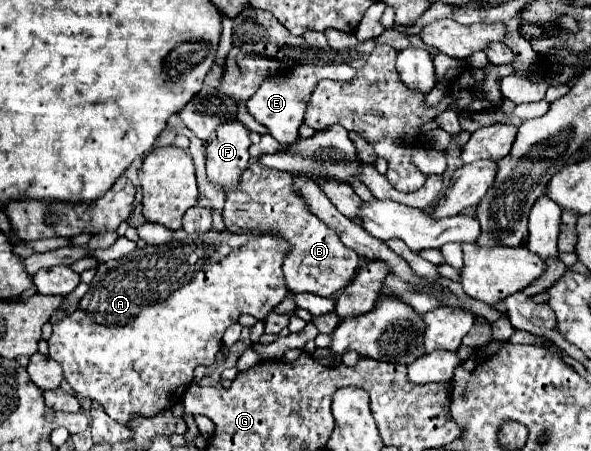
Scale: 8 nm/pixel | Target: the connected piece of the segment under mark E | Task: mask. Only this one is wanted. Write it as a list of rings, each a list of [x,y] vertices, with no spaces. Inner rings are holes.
[[[287,65],[279,75],[263,79],[259,91],[255,91],[255,95],[251,95],[251,99],[247,101],[247,109],[259,123],[269,129],[271,137],[275,137],[281,145],[289,147],[291,143],[295,143],[295,139],[299,139],[299,127],[303,125],[305,109],[315,85],[321,79],[349,81],[351,77],[355,77],[355,69],[347,65]]]

